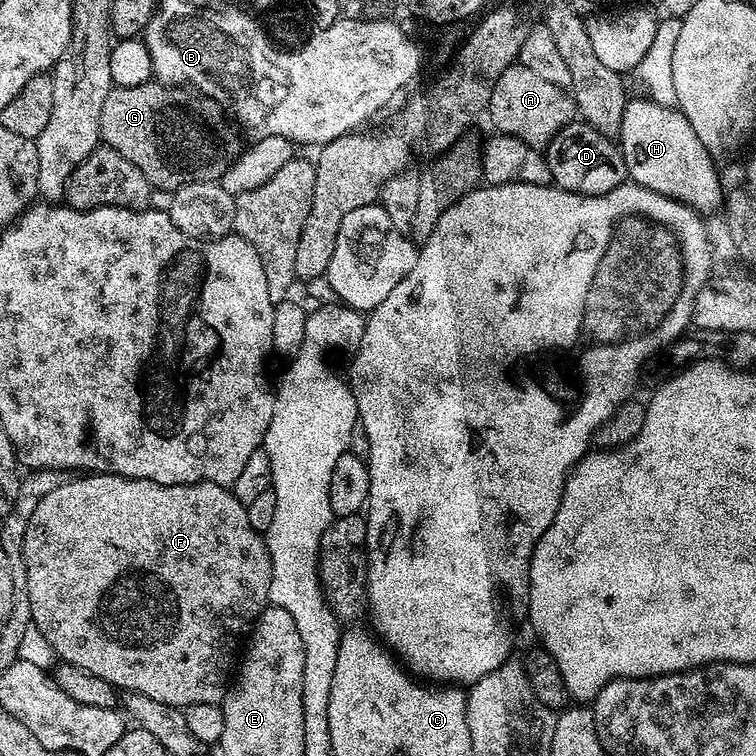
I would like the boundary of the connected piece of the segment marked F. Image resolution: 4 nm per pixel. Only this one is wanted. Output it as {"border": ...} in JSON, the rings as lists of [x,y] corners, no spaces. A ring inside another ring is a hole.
{"border":[[[80,474],[77,480],[65,479],[57,489],[51,490],[41,501],[37,502],[37,509],[34,510],[33,517],[26,527],[24,560],[26,564],[27,589],[30,592],[30,614],[35,631],[40,631],[40,636],[65,660],[68,664],[73,664],[76,668],[81,668],[84,672],[89,672],[93,676],[93,681],[103,682],[117,690],[124,692],[137,692],[146,694],[146,698],[154,698],[154,702],[162,702],[170,705],[171,708],[187,710],[195,704],[220,704],[224,697],[228,695],[230,681],[234,676],[234,665],[238,660],[238,653],[242,648],[242,641],[249,635],[250,629],[256,624],[260,613],[270,604],[268,595],[270,594],[270,578],[272,577],[272,559],[268,553],[268,545],[265,537],[261,533],[255,532],[250,526],[248,509],[244,503],[225,485],[214,482],[198,482],[197,484],[175,484],[166,486],[165,484],[155,484],[149,480],[132,480],[129,476],[113,476],[111,474]]]}

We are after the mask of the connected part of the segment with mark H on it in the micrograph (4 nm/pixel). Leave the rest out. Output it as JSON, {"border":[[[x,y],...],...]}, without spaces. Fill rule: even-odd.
{"border":[[[647,98],[629,99],[625,113],[622,114],[618,147],[624,155],[631,183],[641,184],[643,188],[679,200],[701,214],[709,214],[715,208],[717,211],[723,205],[726,192],[720,189],[720,176],[716,173],[717,161],[702,146],[702,142],[698,142],[694,126],[690,126],[679,108],[655,104]]]}

